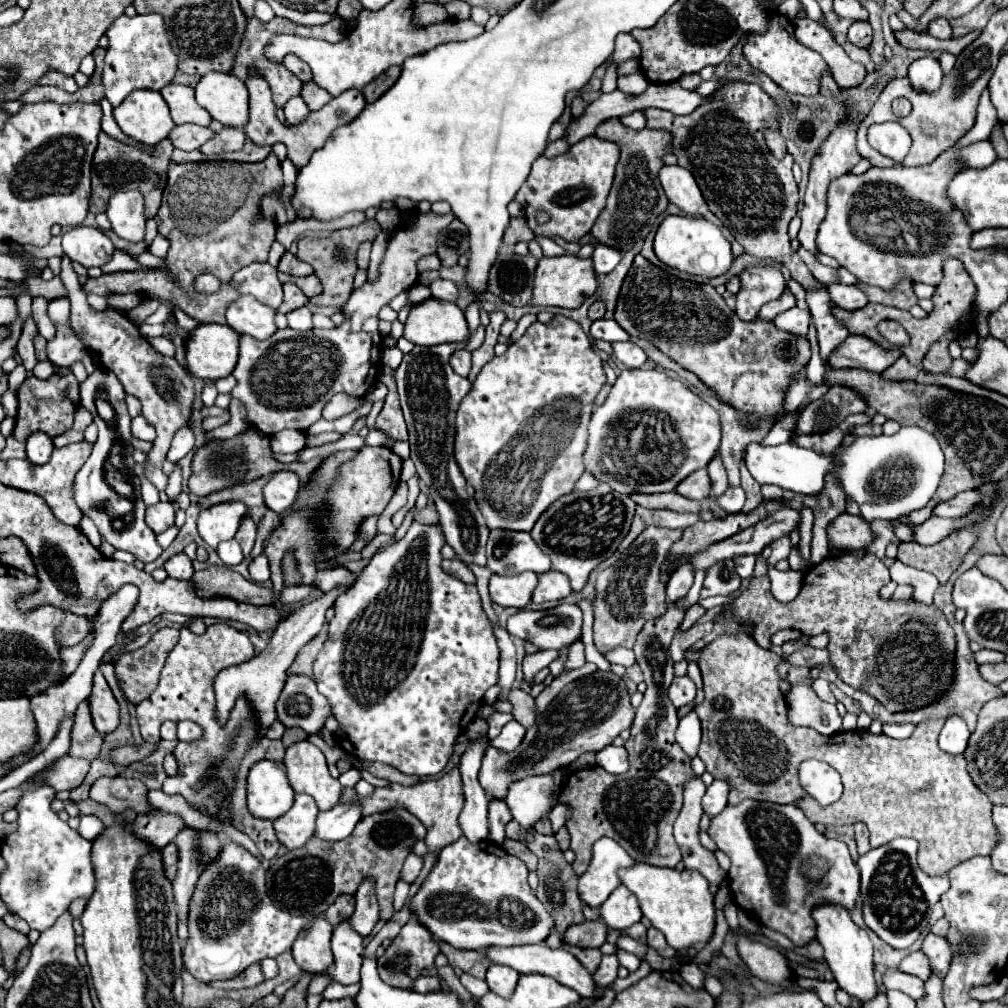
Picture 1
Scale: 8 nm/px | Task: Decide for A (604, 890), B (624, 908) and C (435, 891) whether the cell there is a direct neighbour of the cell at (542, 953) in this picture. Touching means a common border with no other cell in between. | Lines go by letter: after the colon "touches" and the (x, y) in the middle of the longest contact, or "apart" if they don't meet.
A: apart
B: apart
C: touches (514, 945)

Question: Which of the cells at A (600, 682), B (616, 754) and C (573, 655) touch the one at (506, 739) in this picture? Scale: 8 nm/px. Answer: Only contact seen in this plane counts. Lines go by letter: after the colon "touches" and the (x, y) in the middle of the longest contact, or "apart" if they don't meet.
A: touches (511, 751)
B: apart
C: apart

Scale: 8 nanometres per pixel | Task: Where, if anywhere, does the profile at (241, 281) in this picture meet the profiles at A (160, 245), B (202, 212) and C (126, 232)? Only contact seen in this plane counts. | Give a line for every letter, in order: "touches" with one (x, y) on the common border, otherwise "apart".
A: apart
B: touches (240, 269)
C: apart

